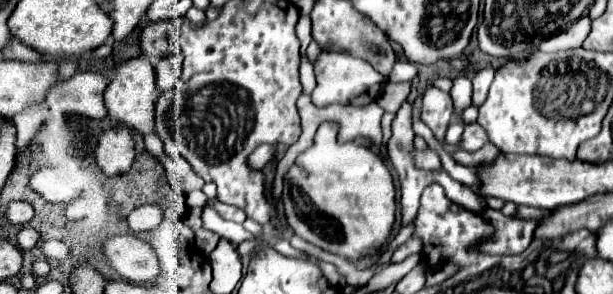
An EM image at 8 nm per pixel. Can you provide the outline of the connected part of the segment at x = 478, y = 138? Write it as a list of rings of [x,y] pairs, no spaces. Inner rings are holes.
[[[467,124],[465,130],[463,130],[463,136],[461,136],[461,142],[457,146],[451,146],[447,142],[441,142],[443,150],[447,154],[453,154],[457,150],[467,150],[467,152],[477,152],[479,148],[483,148],[487,144],[487,134],[485,130],[479,126],[479,124]]]

